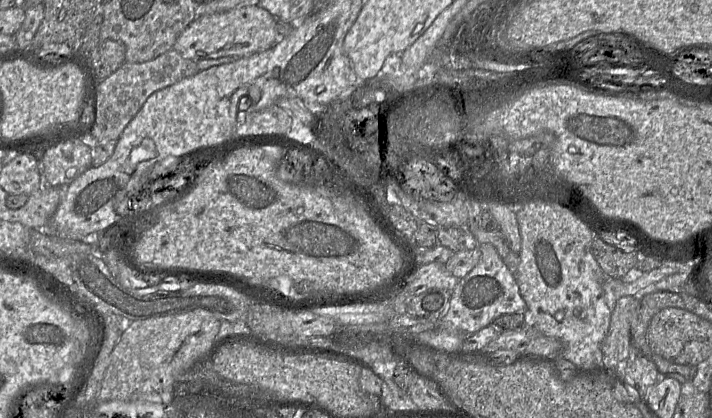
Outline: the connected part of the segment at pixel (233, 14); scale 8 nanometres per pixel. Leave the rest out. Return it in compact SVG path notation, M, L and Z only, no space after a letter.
M260 5L245 6L196 17L180 34L173 49L195 61L229 56L249 57L275 46L276 35L276 20L269 11Z

